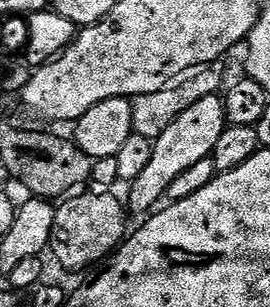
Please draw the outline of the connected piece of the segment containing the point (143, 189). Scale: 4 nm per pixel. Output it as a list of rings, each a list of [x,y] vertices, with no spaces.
[[[217,94],[203,96],[203,100],[198,100],[179,116],[158,138],[153,139],[153,151],[151,152],[151,161],[147,163],[147,168],[131,183],[133,195],[127,198],[128,205],[134,206],[137,210],[149,212],[158,205],[160,198],[164,199],[169,193],[171,183],[182,174],[187,172],[187,168],[192,168],[199,164],[199,160],[210,157],[215,143],[219,136],[223,136],[226,128],[225,121],[225,103]]]

